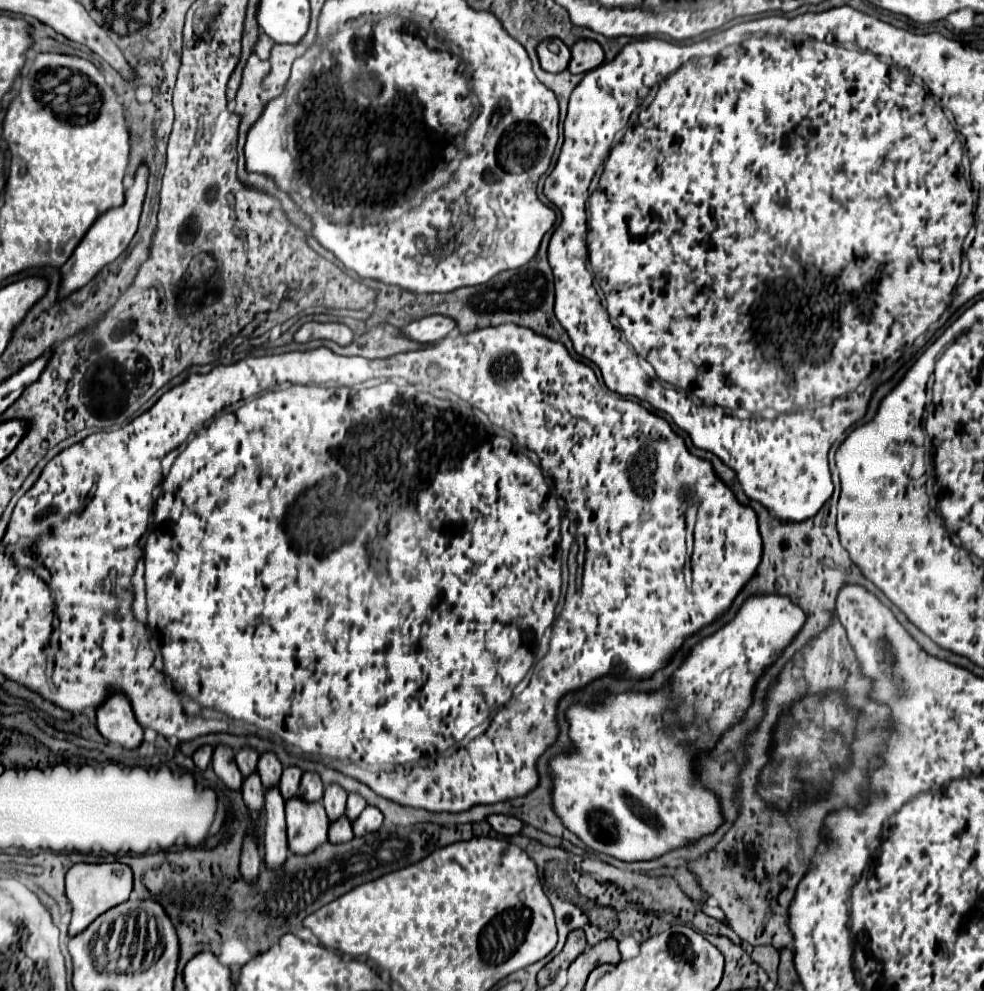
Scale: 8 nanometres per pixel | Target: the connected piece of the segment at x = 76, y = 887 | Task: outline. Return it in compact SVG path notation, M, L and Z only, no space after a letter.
M79 863L79 865L73 865L67 871L67 899L73 907L73 919L69 925L69 935L81 933L101 913L127 901L131 889L133 889L133 873L123 863L99 863L99 865Z

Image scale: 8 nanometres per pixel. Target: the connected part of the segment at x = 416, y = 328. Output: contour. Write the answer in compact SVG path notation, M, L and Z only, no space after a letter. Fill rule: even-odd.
M443 315L423 317L423 319L413 321L407 327L403 327L403 333L409 339L419 341L419 343L435 343L435 341L441 341L443 337L447 337L453 331L455 331L455 321L451 321L449 317L443 317Z

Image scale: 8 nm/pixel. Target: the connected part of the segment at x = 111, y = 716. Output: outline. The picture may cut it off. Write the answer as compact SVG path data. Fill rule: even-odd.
M121 693L111 695L107 703L99 707L97 729L107 741L117 743L129 751L141 747L143 743L143 727L137 723L129 699Z

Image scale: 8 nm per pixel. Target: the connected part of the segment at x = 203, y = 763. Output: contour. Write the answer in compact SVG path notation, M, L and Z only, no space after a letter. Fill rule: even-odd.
M203 745L201 749L197 749L193 753L193 761L201 771L205 771L211 765L211 757L213 757L213 749L209 745Z

